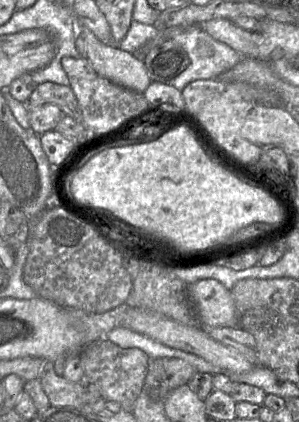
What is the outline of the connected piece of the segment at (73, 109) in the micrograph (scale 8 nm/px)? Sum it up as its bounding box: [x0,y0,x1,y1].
[25,82,82,122]

